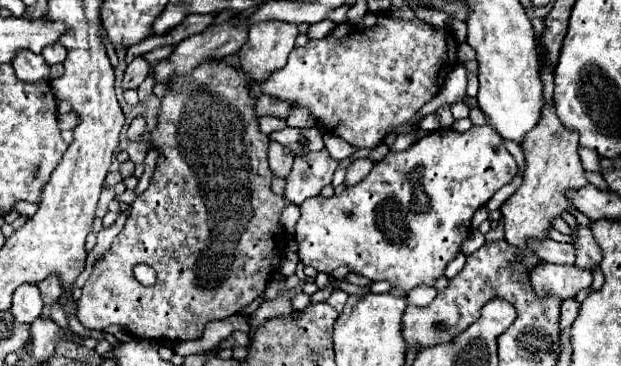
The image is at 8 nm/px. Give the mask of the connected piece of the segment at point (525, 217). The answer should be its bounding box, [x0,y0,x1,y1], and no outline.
[501,104,587,270]

